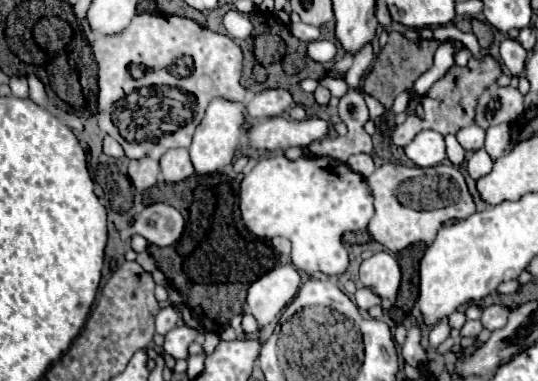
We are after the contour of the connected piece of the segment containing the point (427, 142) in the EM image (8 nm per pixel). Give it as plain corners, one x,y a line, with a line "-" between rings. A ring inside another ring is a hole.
421,130
421,134
417,134
413,142
409,142
403,150
405,150
405,156
415,166
421,166
421,168
437,166
447,158
443,136
437,134
435,130

